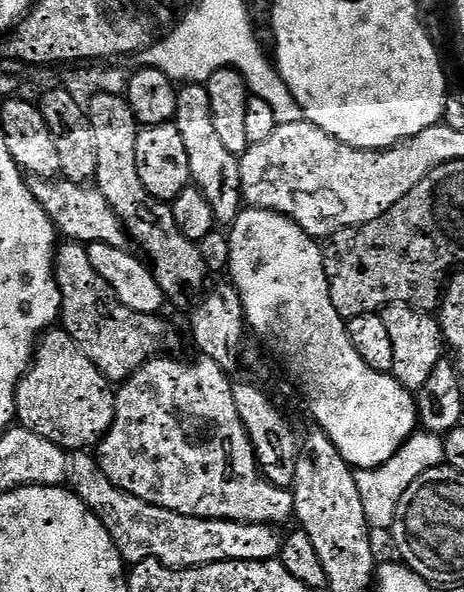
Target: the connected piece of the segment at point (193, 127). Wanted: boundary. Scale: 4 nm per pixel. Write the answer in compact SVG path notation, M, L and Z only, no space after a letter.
M185 84L177 91L174 123L178 126L178 134L182 134L182 142L186 142L186 154L190 154L192 184L210 202L217 225L232 225L240 217L244 204L240 162L238 157L230 154L230 150L226 150L222 138L218 138L218 130L214 128L214 118L210 110L210 94L205 85Z

